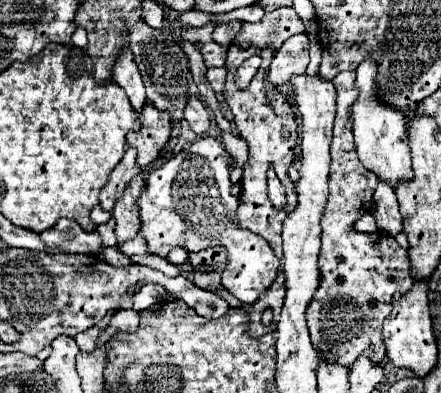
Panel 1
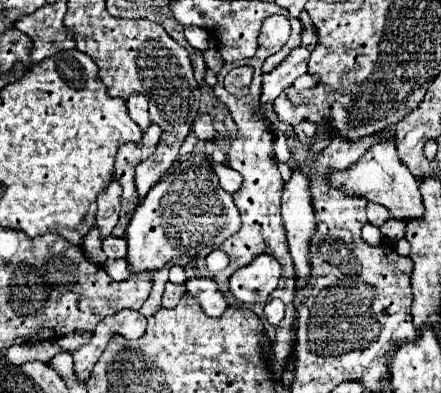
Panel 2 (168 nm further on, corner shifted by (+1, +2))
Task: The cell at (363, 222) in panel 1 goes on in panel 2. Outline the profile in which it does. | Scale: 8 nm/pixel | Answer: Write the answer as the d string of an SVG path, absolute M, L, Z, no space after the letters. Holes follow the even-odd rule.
M369 222L363 226L363 238L369 244L381 244L381 232L379 232L379 228L369 224Z

